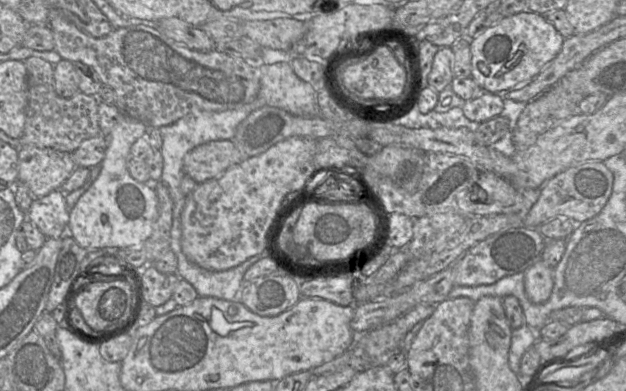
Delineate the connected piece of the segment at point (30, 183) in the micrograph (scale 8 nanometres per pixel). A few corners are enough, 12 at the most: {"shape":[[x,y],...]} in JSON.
{"shape":[[20,146],[18,182],[34,198],[60,190],[73,153]]}

